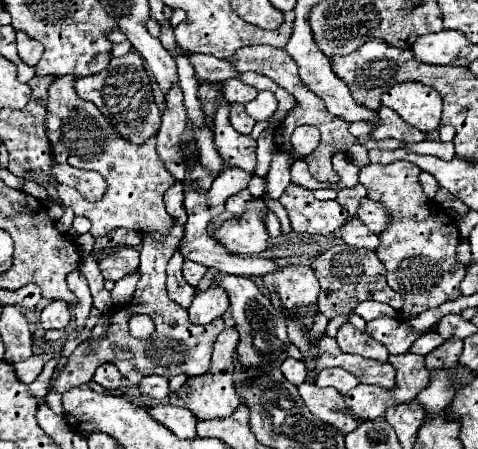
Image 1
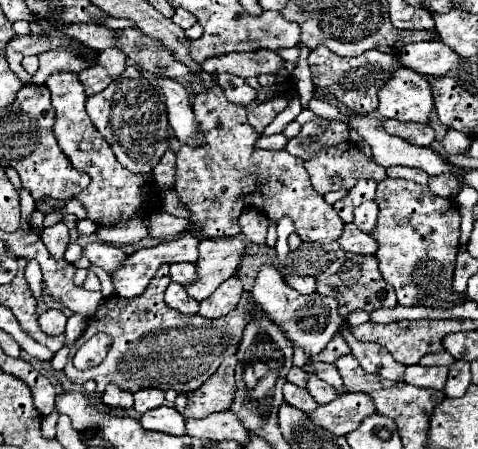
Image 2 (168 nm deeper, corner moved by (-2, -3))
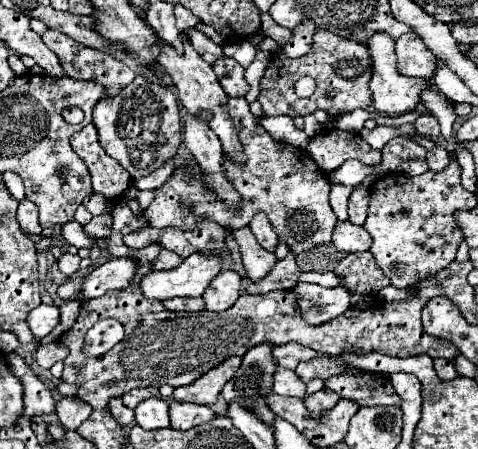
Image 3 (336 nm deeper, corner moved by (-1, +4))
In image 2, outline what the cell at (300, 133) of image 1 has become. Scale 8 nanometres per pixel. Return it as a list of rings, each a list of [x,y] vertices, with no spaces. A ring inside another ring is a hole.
[[[210,88],[210,92],[202,92],[202,96],[194,96],[192,102],[194,116],[200,124],[200,134],[204,138],[204,144],[190,146],[182,144],[182,148],[176,152],[176,184],[178,196],[182,204],[186,204],[192,212],[190,216],[190,230],[200,230],[204,238],[212,236],[236,236],[240,232],[238,216],[244,208],[258,208],[264,212],[272,222],[276,222],[280,216],[290,216],[296,224],[296,234],[306,242],[334,242],[342,234],[344,222],[338,216],[338,212],[324,202],[320,194],[312,190],[308,172],[302,168],[302,160],[296,156],[290,156],[286,150],[254,150],[254,142],[260,134],[248,124],[246,120],[246,108],[232,104],[226,100],[222,88]]]

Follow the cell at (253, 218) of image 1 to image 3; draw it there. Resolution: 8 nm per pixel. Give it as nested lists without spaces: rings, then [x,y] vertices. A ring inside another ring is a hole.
[[[195,253],[187,257],[177,269],[151,271],[141,279],[141,293],[151,301],[165,301],[173,297],[201,297],[213,277],[221,271],[217,255]]]

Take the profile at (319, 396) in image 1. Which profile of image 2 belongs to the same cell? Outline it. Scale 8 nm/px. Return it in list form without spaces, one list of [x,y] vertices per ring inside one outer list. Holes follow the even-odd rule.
[[[290,382],[284,384],[284,400],[286,400],[288,404],[292,404],[294,408],[304,410],[304,412],[308,412],[308,414],[314,412],[314,408],[320,406],[320,404],[310,396],[310,392],[308,392],[306,388],[298,388],[298,386],[290,384]]]

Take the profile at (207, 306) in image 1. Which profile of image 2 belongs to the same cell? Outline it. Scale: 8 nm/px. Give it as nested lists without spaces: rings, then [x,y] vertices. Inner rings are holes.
[[[232,276],[226,282],[222,282],[222,286],[212,296],[200,302],[198,314],[204,318],[222,318],[238,306],[240,296],[242,296],[242,282],[238,276]]]

